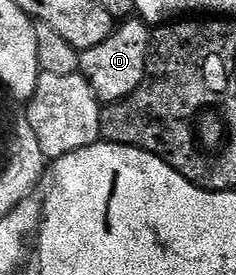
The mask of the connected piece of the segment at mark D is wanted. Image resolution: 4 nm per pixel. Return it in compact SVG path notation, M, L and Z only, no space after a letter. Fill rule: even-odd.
M126 18L115 27L111 36L100 42L100 46L92 46L81 53L80 72L103 105L116 104L125 100L127 96L133 96L139 88L143 87L151 59L151 29L141 18Z

